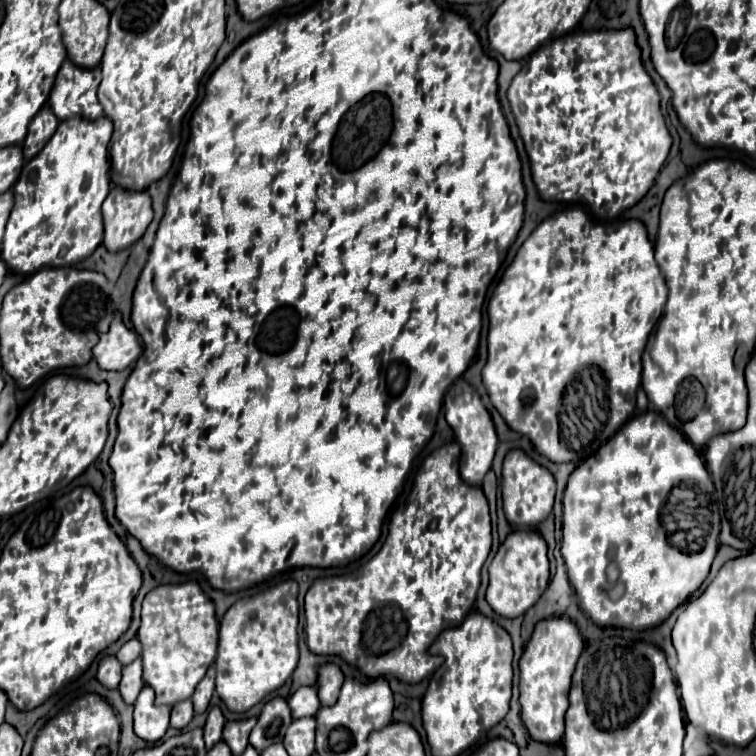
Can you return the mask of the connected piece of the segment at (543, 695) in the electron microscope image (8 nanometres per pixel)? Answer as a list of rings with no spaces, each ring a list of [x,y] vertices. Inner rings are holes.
[[[568,617],[544,619],[534,627],[524,655],[519,660],[519,702],[522,705],[522,721],[534,741],[558,743],[564,735],[564,713],[568,709],[570,679],[576,661],[585,647],[585,641]]]

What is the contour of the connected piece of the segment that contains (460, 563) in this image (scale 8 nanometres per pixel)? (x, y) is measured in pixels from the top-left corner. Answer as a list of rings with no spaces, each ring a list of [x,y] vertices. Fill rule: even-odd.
[[[448,443],[422,463],[408,505],[400,513],[394,513],[386,543],[364,567],[356,574],[322,577],[312,583],[304,601],[306,643],[312,653],[338,655],[364,671],[366,677],[392,675],[404,683],[420,683],[444,663],[442,657],[428,655],[428,647],[444,629],[460,625],[472,611],[480,587],[480,571],[492,549],[488,501],[480,487],[472,487],[460,479],[458,455],[460,445]],[[432,519],[438,521],[436,529],[430,529]]]

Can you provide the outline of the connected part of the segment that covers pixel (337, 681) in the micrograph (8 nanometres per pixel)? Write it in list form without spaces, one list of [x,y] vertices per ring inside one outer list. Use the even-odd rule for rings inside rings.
[[[328,663],[328,665],[320,667],[318,697],[320,697],[322,707],[328,707],[328,705],[336,703],[336,697],[340,695],[340,689],[342,689],[342,683],[344,683],[344,675],[342,675],[338,665]]]

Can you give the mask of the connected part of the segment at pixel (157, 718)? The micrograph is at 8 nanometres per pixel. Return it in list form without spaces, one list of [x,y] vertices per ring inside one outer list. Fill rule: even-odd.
[[[144,687],[134,703],[134,731],[140,739],[156,743],[164,737],[170,723],[170,707],[154,703],[154,689]]]

